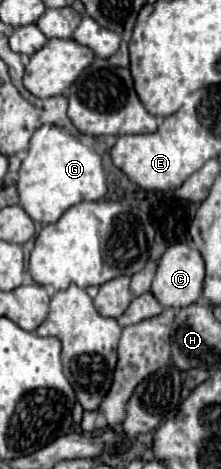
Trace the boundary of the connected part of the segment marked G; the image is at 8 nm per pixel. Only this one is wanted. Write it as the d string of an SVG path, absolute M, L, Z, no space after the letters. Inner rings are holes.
M50 124L40 126L32 134L28 156L22 160L16 186L20 206L34 222L40 224L56 222L70 206L82 200L102 200L108 192L98 152Z

